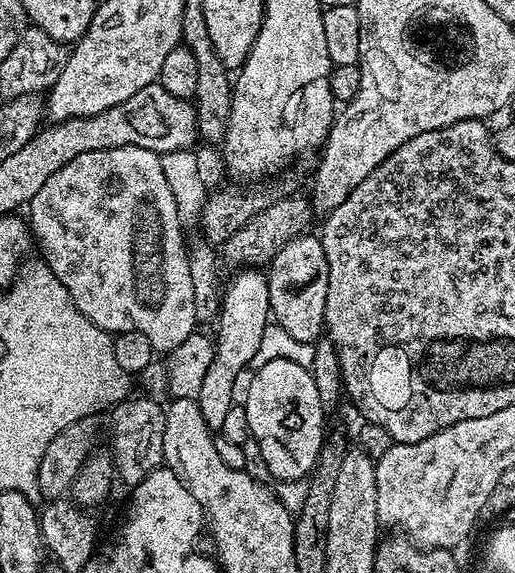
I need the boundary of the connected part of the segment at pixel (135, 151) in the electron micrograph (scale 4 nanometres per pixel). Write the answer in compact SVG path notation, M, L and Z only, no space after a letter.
M123 145L119 149L99 149L95 153L79 153L75 161L67 161L59 173L51 173L47 181L43 184L43 189L35 193L35 197L27 205L27 222L31 228L32 238L41 246L40 258L45 260L45 264L63 281L63 289L71 293L71 301L99 329L110 333L120 333L123 331L138 331L151 341L154 352L168 353L175 349L175 345L180 345L182 341L187 341L187 337L198 326L199 320L195 313L195 285L191 285L191 265L189 264L189 253L187 250L186 232L179 221L179 213L175 209L175 197L171 197L171 189L167 186L167 177L163 177L163 165L161 155L155 151L139 149L135 145Z

